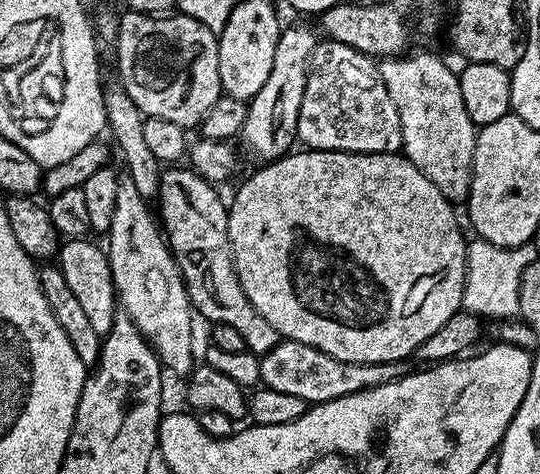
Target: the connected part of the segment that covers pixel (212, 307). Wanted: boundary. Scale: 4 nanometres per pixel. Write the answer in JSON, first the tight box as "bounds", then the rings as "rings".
{"bounds":[156,166,280,358],"rings":[[[170,166],[162,173],[162,184],[158,187],[156,205],[157,215],[164,225],[165,235],[168,237],[169,248],[173,258],[182,272],[183,282],[186,284],[187,294],[193,304],[193,311],[199,317],[210,320],[211,325],[227,324],[234,327],[244,338],[247,349],[255,352],[258,358],[266,356],[278,345],[280,339],[276,326],[260,318],[256,306],[248,302],[244,290],[238,281],[238,275],[234,269],[234,253],[230,251],[230,235],[228,234],[228,211],[227,201],[218,197],[219,189],[204,177],[189,167]]]}

